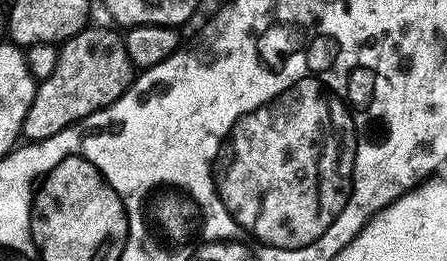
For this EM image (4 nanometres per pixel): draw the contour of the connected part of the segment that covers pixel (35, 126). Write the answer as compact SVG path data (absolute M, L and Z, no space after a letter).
M88 25L83 28L81 33L67 40L59 47L59 57L57 59L57 69L49 73L35 88L33 105L29 105L29 113L25 113L23 122L24 140L39 143L42 139L53 137L61 133L61 129L71 127L79 120L105 109L117 97L121 97L127 92L127 88L133 82L133 68L129 61L129 53L123 44L123 35L120 32L110 31L107 27L94 27Z

